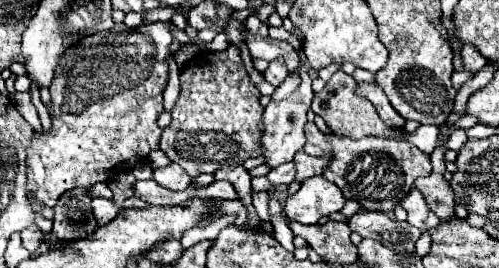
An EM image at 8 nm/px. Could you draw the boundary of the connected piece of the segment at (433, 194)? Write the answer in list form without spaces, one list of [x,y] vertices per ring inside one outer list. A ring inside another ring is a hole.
[[[434,148],[432,152],[432,174],[426,178],[418,178],[414,182],[414,186],[424,192],[428,207],[434,210],[434,213],[443,222],[450,220],[456,212],[456,198],[452,192],[452,186],[448,180],[444,180],[444,172],[446,172],[446,164],[444,164],[444,148]]]

